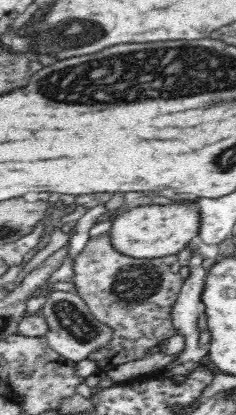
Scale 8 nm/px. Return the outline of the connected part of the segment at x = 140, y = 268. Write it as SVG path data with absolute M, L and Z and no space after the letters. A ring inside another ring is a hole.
M109 232L90 237L74 262L77 295L90 307L94 316L114 329L110 344L90 359L98 361L100 371L112 370L130 360L138 360L160 339L177 332L171 323L171 307L181 294L184 279L180 275L177 255L155 259L137 259L120 253L112 245Z

